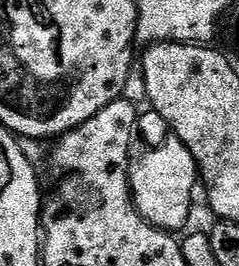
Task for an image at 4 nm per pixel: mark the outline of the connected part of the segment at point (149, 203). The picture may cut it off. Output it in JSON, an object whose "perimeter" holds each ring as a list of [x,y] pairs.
{"perimeter":[[[145,110],[138,115],[137,132],[139,140],[147,147],[132,157],[129,166],[129,185],[133,191],[133,204],[137,212],[151,226],[162,228],[166,234],[180,233],[180,228],[189,220],[193,212],[193,187],[198,187],[197,163],[183,146],[178,136],[170,133],[169,127],[157,112]]]}

